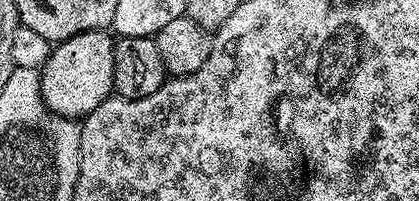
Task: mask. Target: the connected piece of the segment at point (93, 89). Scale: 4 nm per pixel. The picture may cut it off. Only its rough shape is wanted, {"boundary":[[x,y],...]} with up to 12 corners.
{"boundary":[[108,31],[60,41],[40,68],[43,102],[84,118],[114,95]]}

